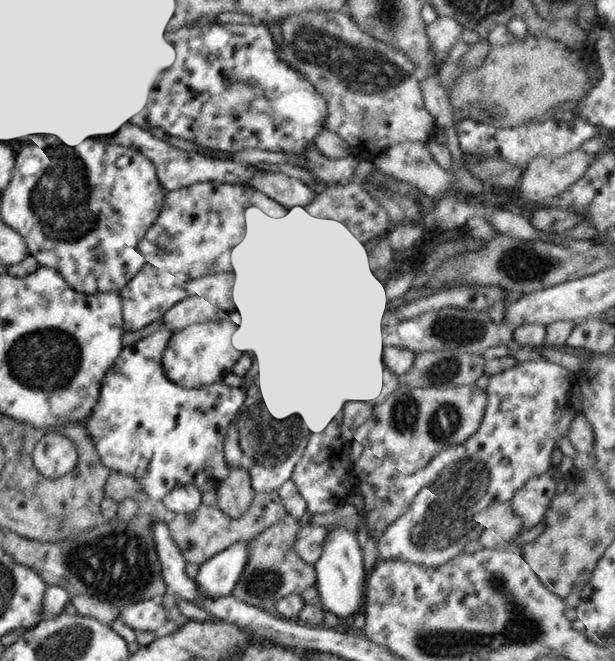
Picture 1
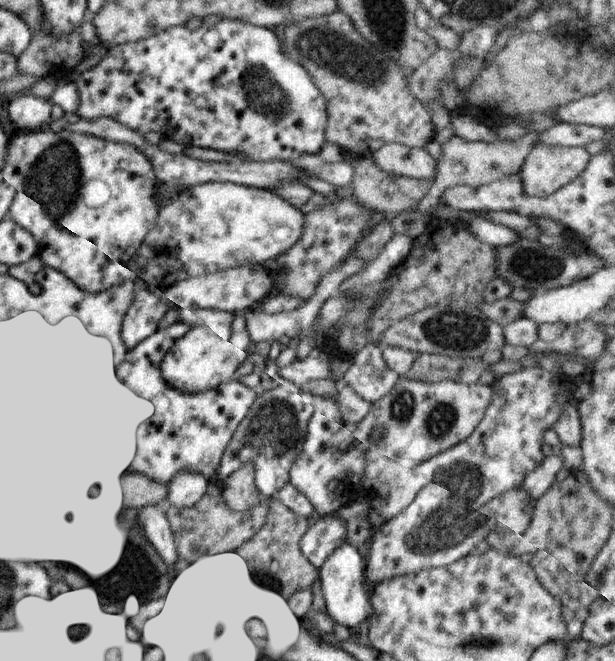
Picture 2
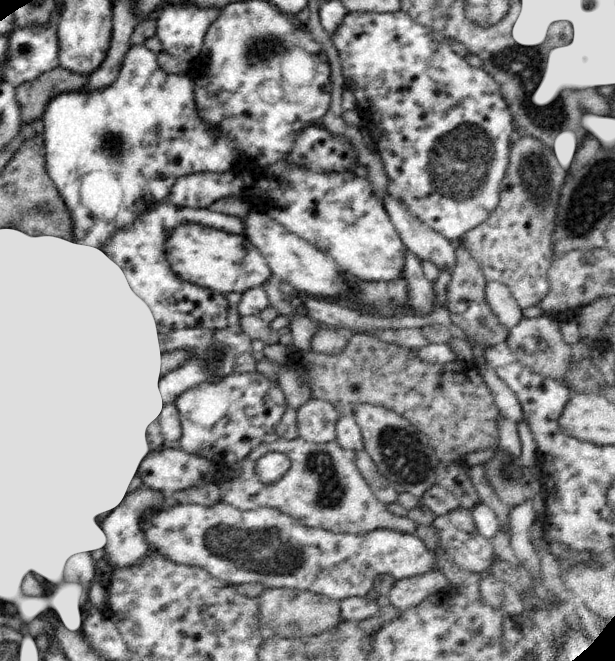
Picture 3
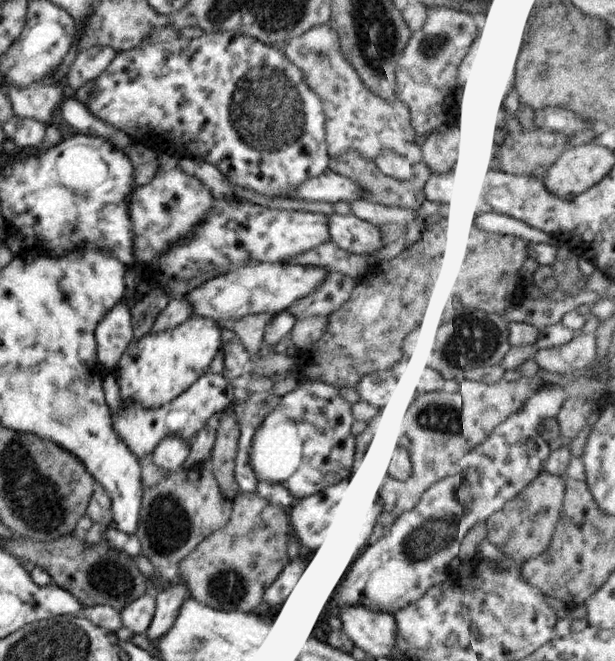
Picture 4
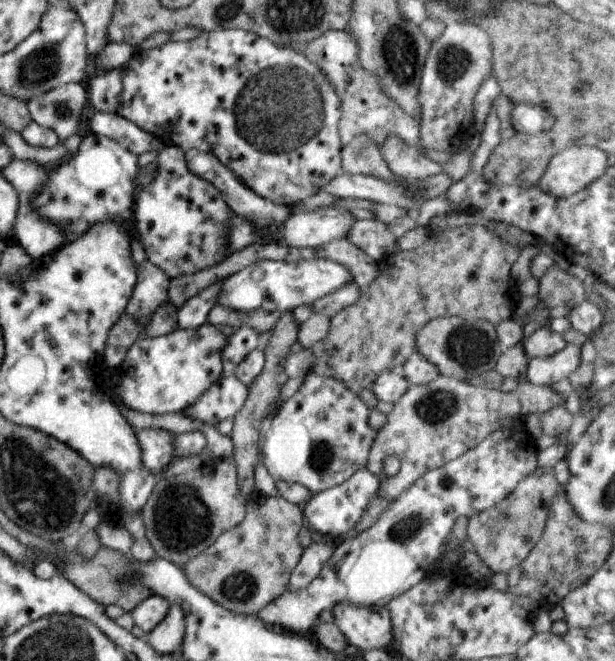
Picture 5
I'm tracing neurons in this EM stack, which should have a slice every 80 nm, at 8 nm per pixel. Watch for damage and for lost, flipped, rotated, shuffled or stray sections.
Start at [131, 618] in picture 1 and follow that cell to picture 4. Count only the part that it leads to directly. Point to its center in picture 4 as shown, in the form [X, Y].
[137, 617]

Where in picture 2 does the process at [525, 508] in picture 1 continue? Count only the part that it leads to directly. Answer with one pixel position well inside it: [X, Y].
[538, 482]

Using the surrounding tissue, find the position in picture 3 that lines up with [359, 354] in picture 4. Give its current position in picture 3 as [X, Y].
[331, 388]

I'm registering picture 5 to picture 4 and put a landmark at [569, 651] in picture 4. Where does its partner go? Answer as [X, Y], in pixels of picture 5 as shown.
[552, 651]

